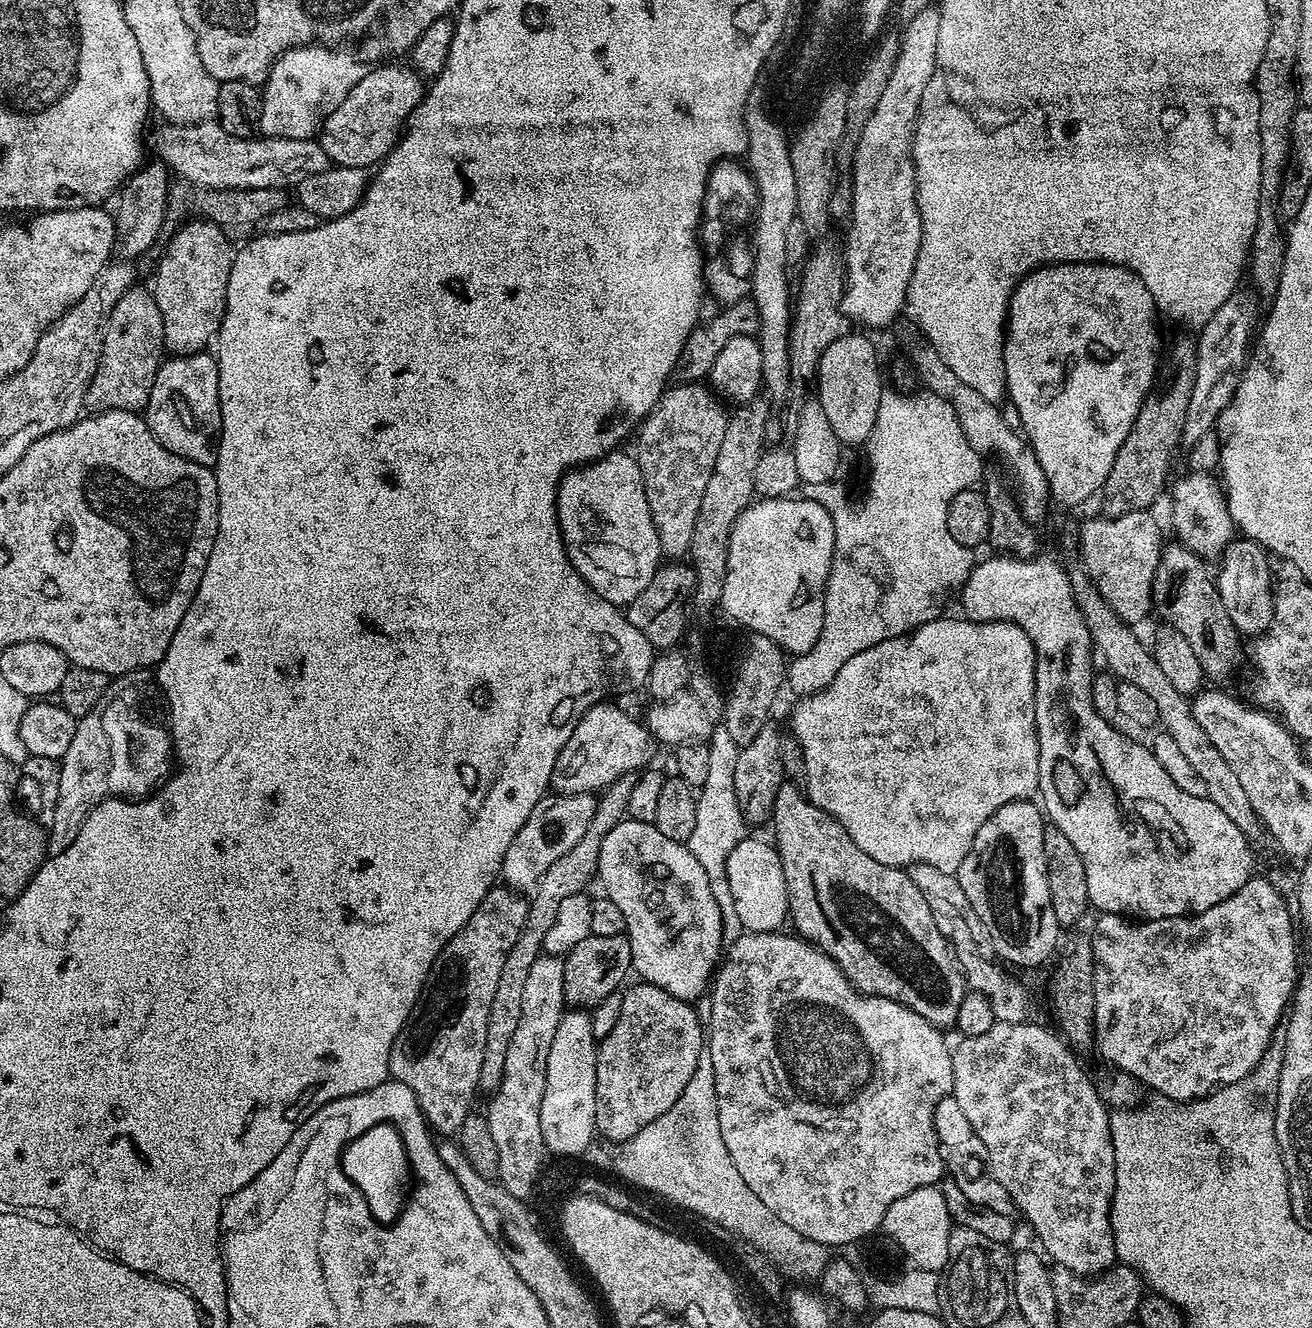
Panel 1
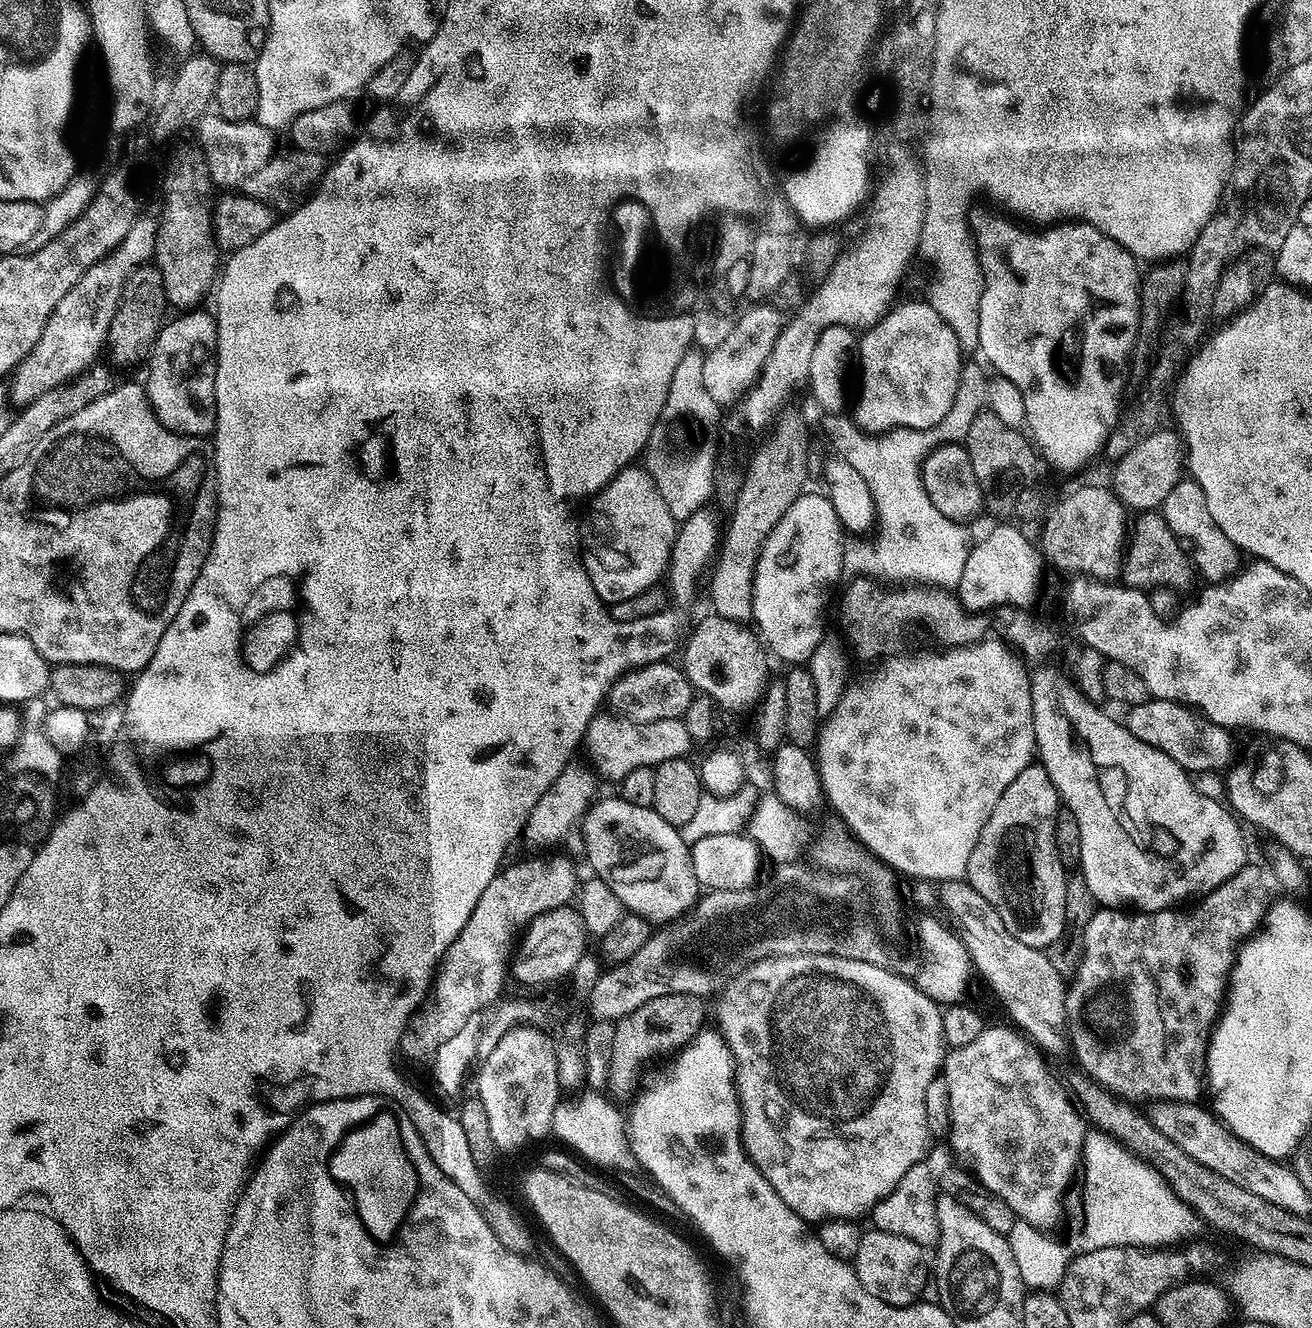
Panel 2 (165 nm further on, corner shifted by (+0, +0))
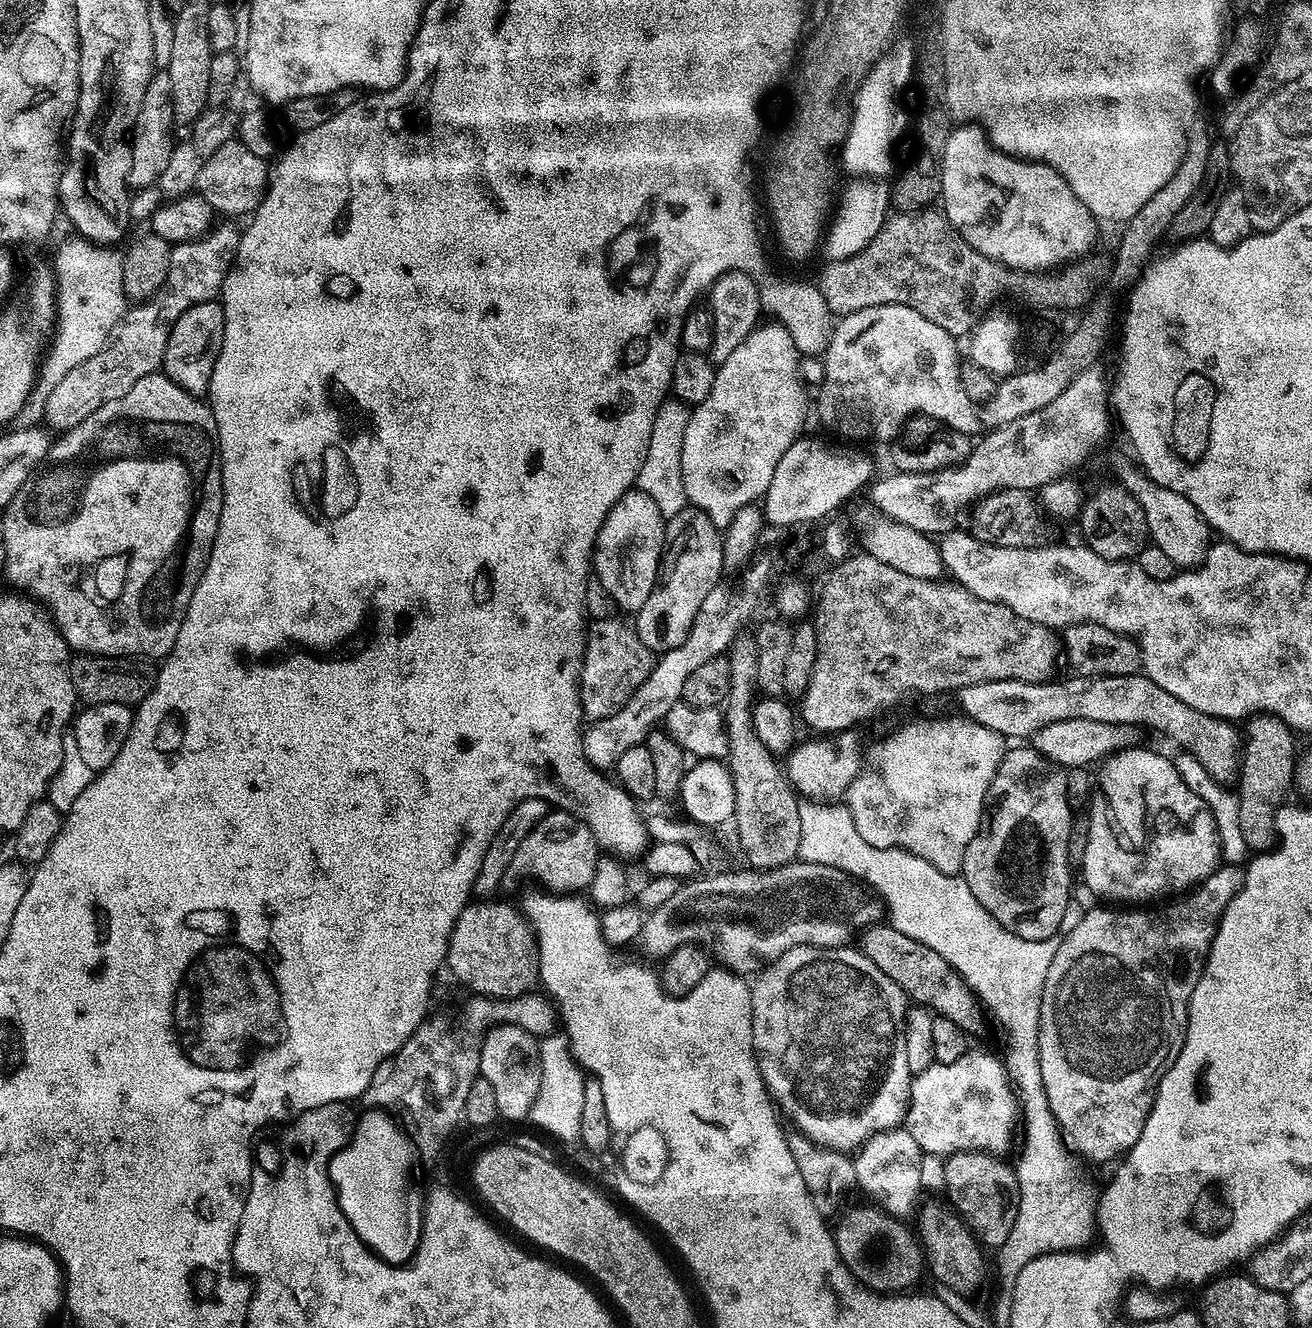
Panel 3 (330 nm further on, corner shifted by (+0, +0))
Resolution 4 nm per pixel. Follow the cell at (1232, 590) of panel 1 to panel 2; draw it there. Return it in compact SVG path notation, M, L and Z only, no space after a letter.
M1190 478L1181 479L1163 500L1160 511L1177 539L1184 542L1188 540L1192 544L1190 562L1199 577L1201 575L1207 583L1220 583L1236 574L1238 570L1236 561L1242 558L1241 553L1210 518L1205 495L1196 481Z

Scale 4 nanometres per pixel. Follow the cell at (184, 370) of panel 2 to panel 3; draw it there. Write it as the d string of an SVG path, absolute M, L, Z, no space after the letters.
M219 299L198 302L198 306L190 306L178 322L170 330L170 338L166 342L166 354L162 371L164 375L197 398L203 397L210 386L210 378L214 374L214 362L222 350L224 341L224 305Z

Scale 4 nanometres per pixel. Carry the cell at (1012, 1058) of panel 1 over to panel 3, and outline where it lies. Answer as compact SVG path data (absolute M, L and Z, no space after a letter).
M969 1050L966 1054L962 1054L962 1058L958 1058L949 1064L932 1063L928 1069L922 1070L921 1073L913 1075L912 1088L908 1091L908 1115L906 1117L906 1127L910 1138L914 1138L914 1142L918 1142L921 1153L929 1156L938 1156L947 1158L955 1152L985 1152L995 1158L1004 1158L1008 1151L1012 1148L1012 1139L1018 1136L1018 1093L1013 1085L1012 1080L1008 1076L1008 1069L1005 1061L1000 1060L996 1056L991 1056L988 1052L976 1052Z

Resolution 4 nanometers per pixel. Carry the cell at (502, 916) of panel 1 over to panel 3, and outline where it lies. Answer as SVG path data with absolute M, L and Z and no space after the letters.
M549 811L544 820L534 826L522 839L517 853L505 870L505 881L529 876L541 884L541 889L552 894L580 894L585 891L596 869L598 849L587 827L575 820L569 812Z

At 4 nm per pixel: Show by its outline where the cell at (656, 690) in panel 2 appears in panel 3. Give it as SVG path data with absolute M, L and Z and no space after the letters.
M620 618L611 620L594 620L587 625L584 638L584 661L580 667L580 710L585 721L601 720L620 709L629 698L646 682L652 673L653 653L639 641L636 629L624 625Z

